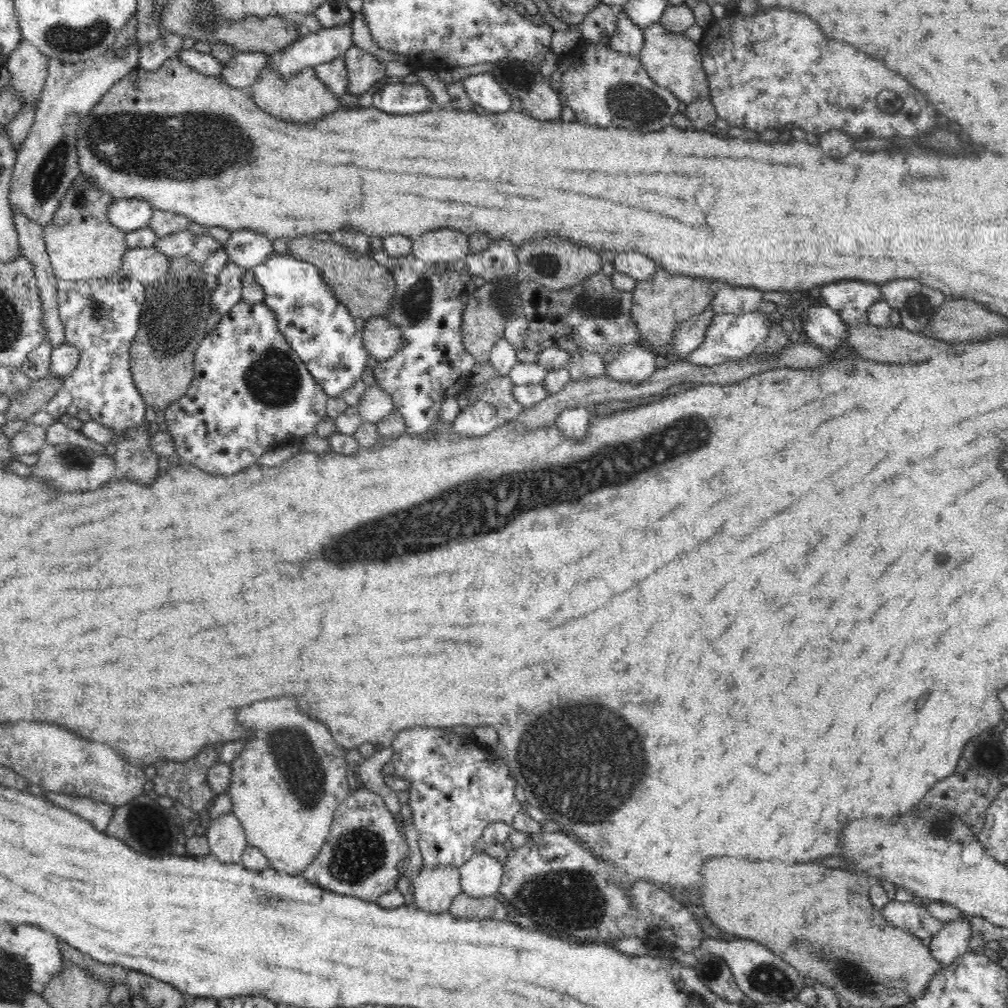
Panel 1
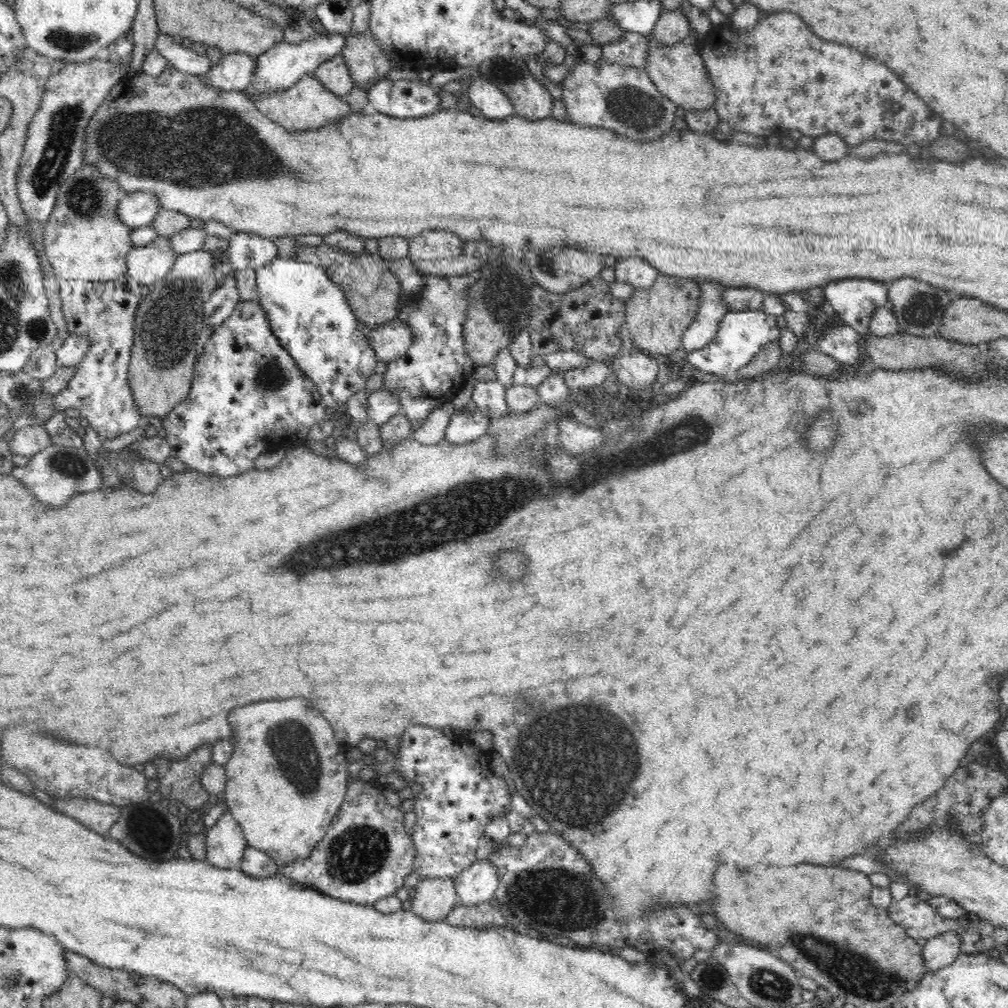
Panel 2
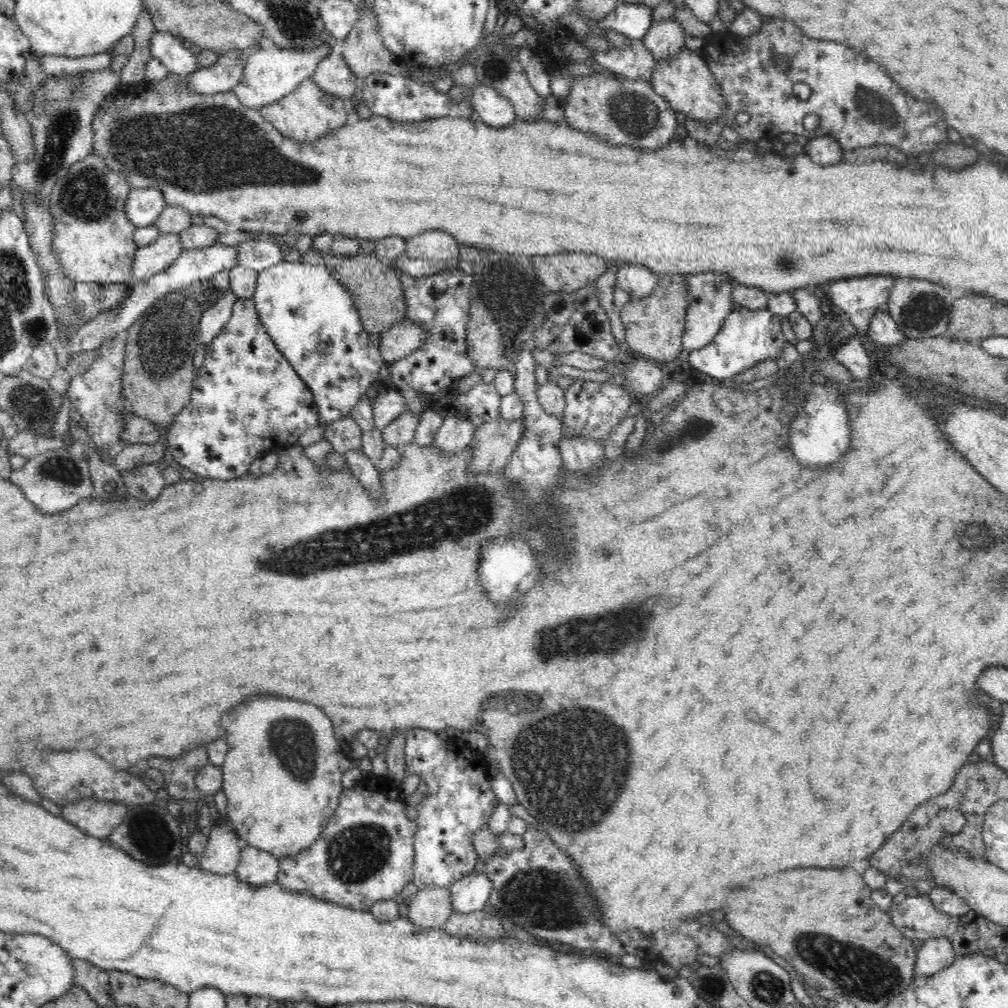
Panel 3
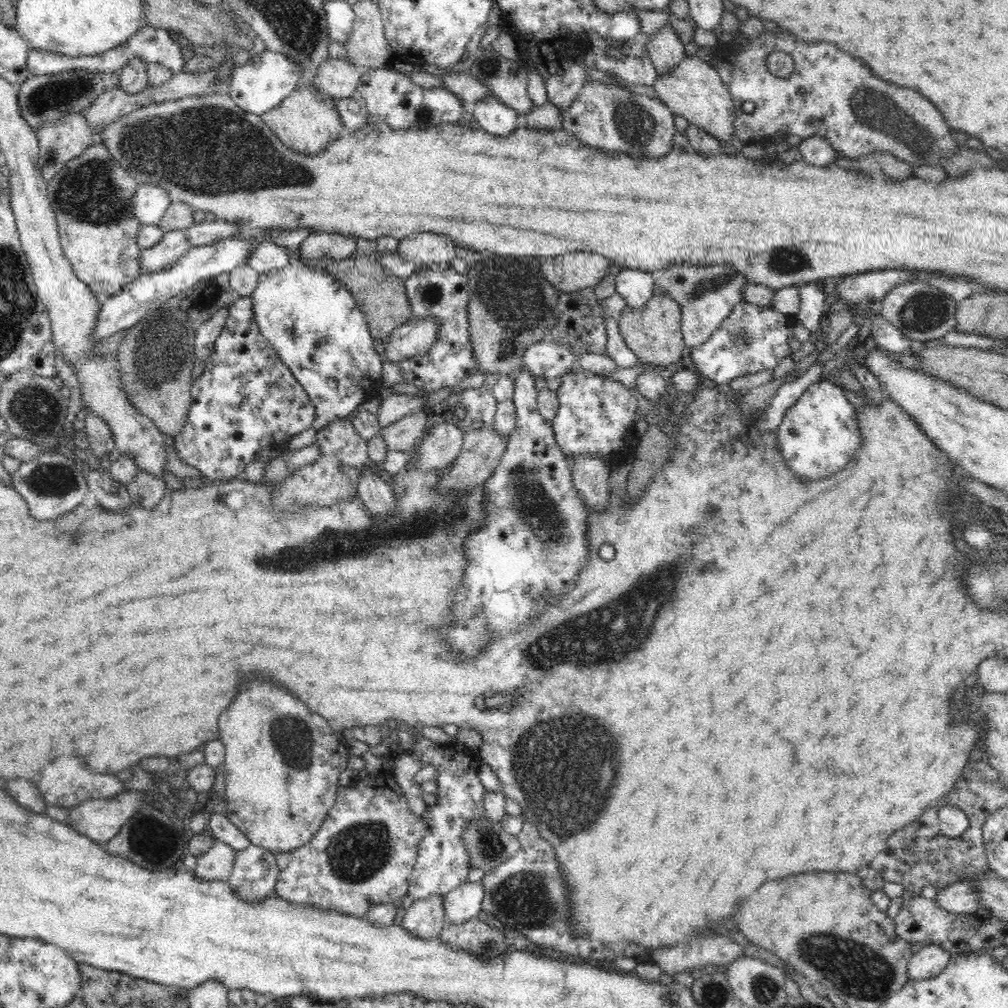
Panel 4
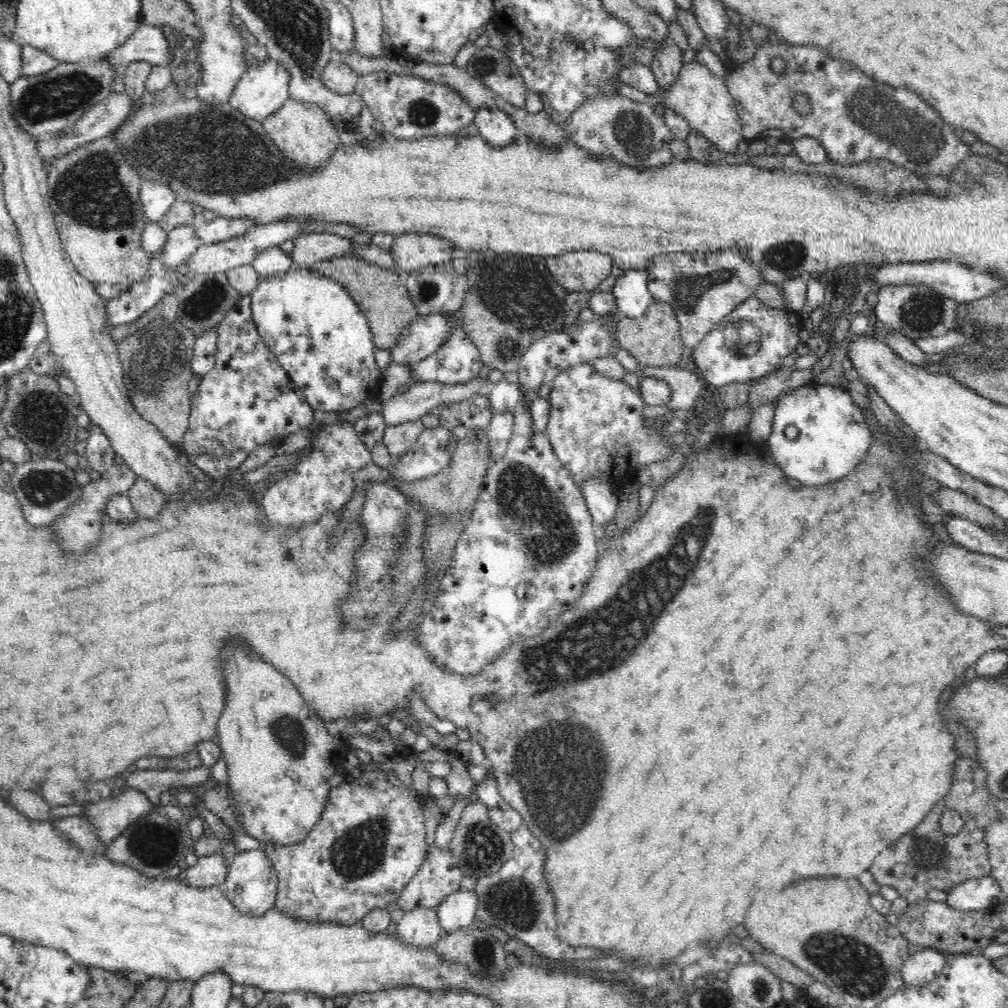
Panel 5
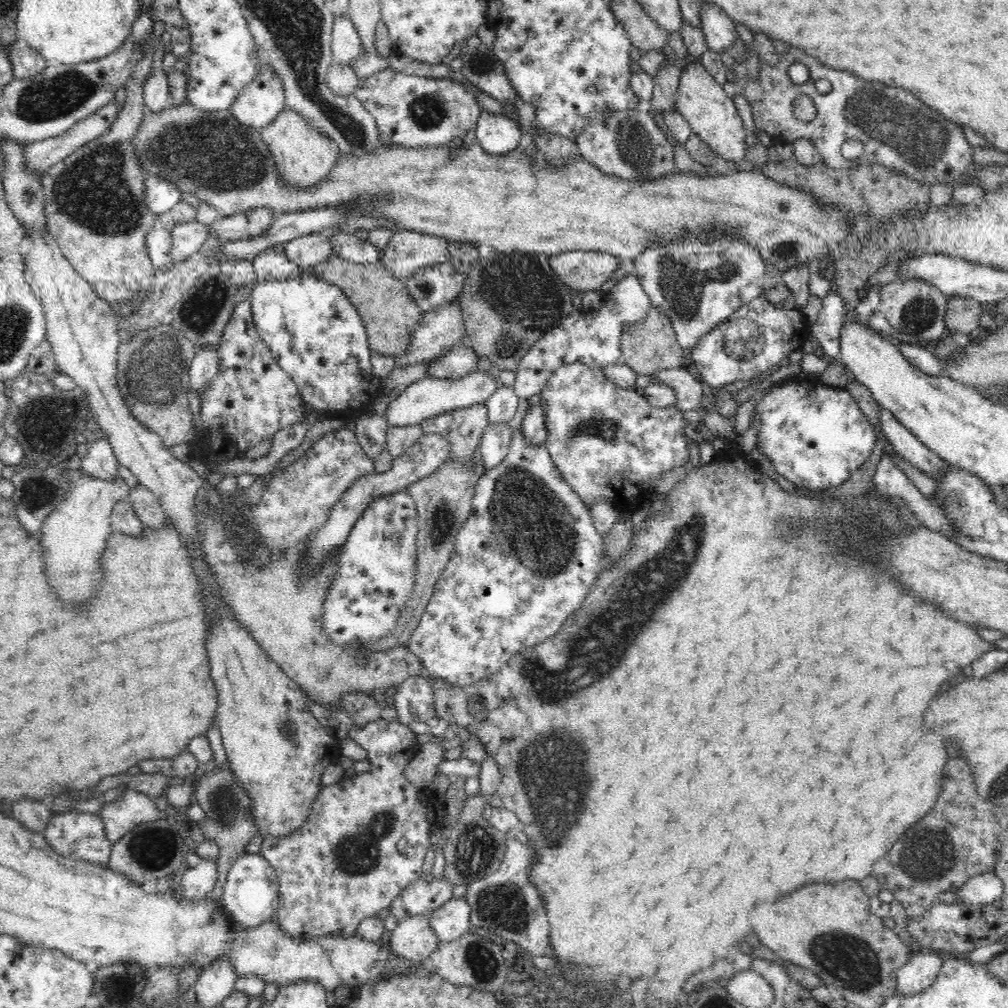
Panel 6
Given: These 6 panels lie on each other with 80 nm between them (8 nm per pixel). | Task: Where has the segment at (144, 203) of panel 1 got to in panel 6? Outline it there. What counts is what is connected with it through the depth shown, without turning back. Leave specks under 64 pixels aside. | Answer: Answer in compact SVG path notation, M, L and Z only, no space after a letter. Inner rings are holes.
M147 175L144 195L146 195L146 205L156 216L169 211L182 200L180 189L176 184L154 175Z

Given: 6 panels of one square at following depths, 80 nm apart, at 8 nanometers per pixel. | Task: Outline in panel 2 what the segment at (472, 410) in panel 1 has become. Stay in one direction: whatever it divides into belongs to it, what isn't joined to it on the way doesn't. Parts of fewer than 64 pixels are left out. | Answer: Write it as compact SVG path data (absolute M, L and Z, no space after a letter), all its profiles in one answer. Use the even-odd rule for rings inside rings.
M478 408L472 411L455 412L445 429L445 439L450 444L466 444L478 440L487 434L487 428L492 418L484 416Z

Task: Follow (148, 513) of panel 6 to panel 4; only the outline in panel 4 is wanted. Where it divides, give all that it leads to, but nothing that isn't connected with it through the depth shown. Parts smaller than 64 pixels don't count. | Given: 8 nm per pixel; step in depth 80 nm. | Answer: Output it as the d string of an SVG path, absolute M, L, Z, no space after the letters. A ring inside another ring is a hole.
M138 470L134 480L127 485L127 489L134 506L142 506L148 510L154 510L168 492L163 478L156 478L143 470Z

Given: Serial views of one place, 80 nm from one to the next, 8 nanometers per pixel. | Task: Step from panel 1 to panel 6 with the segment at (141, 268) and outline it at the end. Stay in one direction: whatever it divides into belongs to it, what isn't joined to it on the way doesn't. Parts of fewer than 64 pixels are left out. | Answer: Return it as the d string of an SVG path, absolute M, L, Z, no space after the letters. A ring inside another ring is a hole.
M197 220L176 226L172 231L172 255L173 262L181 261L196 254L200 247L208 240L210 226L201 224Z

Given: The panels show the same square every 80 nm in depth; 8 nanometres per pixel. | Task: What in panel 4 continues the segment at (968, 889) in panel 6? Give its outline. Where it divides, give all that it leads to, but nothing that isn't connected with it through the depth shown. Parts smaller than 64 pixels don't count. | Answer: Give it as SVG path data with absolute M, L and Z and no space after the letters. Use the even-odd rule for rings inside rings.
M958 881L938 888L936 903L954 914L973 914L980 909L980 893L972 881Z

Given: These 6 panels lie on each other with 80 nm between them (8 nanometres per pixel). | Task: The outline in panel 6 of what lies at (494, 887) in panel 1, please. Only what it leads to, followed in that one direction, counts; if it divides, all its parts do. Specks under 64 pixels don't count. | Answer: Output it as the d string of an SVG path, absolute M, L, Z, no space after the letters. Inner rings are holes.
M464 897L452 898L433 910L429 923L439 942L458 940L470 930L471 908Z

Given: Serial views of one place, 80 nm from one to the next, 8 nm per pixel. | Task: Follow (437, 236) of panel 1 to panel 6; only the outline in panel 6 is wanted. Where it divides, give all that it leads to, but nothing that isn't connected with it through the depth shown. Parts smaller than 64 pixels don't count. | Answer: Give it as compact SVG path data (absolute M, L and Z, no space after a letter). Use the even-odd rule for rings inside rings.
M399 228L381 250L381 264L396 278L406 280L418 270L449 262L449 241Z

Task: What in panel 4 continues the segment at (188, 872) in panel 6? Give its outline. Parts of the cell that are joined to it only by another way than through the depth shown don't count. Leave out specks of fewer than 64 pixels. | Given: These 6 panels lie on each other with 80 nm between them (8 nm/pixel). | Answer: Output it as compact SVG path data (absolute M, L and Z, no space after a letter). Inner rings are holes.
M216 841L215 844L204 854L197 857L196 868L193 875L204 882L208 880L228 880L232 872L236 853L230 846Z

